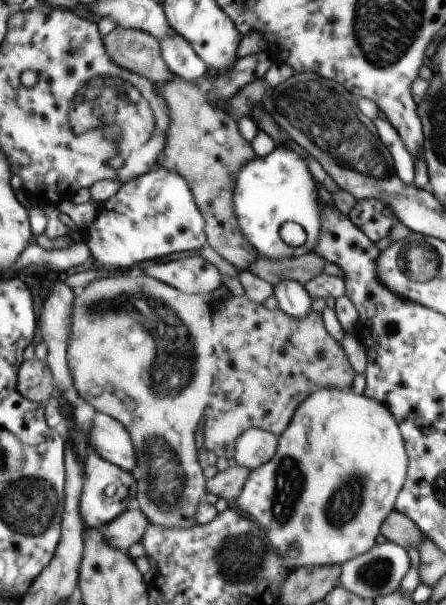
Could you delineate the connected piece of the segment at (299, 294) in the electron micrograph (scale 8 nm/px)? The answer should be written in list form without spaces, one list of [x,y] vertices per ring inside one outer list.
[[[286,280],[273,288],[273,295],[278,301],[278,309],[294,319],[302,320],[311,312],[312,300],[302,284]]]

